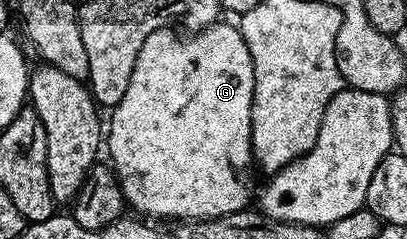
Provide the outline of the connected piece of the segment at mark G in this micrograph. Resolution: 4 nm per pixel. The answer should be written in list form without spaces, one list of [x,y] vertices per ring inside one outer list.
[[[216,22],[202,28],[199,32],[184,34],[174,27],[162,28],[141,46],[141,54],[137,54],[137,62],[133,66],[133,78],[129,78],[129,90],[125,90],[125,98],[110,113],[111,128],[105,132],[105,152],[108,152],[110,163],[118,177],[123,191],[123,199],[131,204],[144,217],[168,216],[174,222],[194,222],[217,216],[227,216],[230,212],[242,212],[248,207],[247,199],[251,196],[251,168],[253,172],[253,157],[251,155],[251,107],[255,93],[255,71],[253,58],[249,54],[249,46],[245,46],[245,38],[240,34],[234,23]]]

